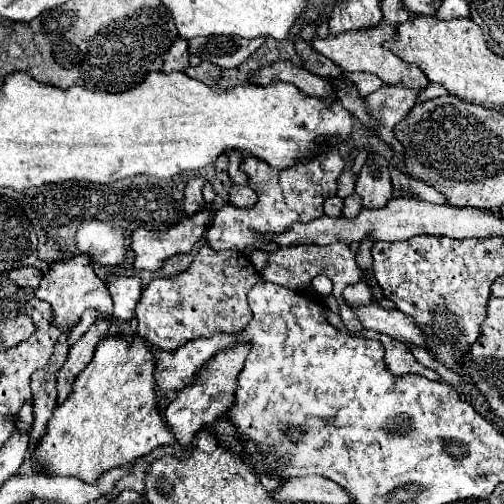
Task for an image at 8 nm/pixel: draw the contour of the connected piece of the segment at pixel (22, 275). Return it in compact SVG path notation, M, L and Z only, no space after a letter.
M19 267L19 269L13 269L9 271L9 279L19 285L19 287L31 287L31 289L37 289L39 281L41 281L43 273L35 267Z

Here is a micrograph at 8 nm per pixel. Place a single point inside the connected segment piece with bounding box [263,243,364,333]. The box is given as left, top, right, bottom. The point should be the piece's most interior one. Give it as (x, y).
(293, 267)

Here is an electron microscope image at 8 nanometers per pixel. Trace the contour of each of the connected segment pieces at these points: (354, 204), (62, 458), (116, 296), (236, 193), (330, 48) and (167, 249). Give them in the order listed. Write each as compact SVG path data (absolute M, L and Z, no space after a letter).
M353 193L353 195L349 195L349 197L345 199L343 215L345 215L345 217L355 217L361 209L363 209L363 205L361 205L361 197L359 197L357 193Z
M119 337L101 341L91 363L77 375L69 397L55 407L45 435L41 437L41 441L37 441L35 459L39 461L41 473L51 477L77 477L89 485L95 485L105 471L113 467L133 465L135 459L149 455L153 449L171 445L175 439L171 437L171 431L167 429L167 423L163 423L163 417L155 405L153 385L155 379L151 347L141 341L133 341L131 345L127 345Z
M107 275L107 289L113 297L113 313L117 319L131 321L135 317L135 307L141 299L141 279L137 275L131 277L119 277L119 275Z
M231 185L231 191L229 191L229 201L235 205L235 207L253 207L257 203L257 193L247 187L247 185Z
M377 25L373 29L361 29L361 31L351 31L351 33L341 33L341 35L329 35L327 39L313 39L313 47L331 59L335 65L339 65L345 71L365 71L377 75L385 85L403 85L407 89L425 89L431 81L419 71L417 65L405 63L399 55L395 55L391 49L383 49L383 43L395 39L395 27L391 25Z
M203 209L201 213L195 213L193 217L187 217L165 231L149 231L145 227L137 227L131 235L135 271L157 271L167 259L189 253L205 233L207 225L209 209Z

